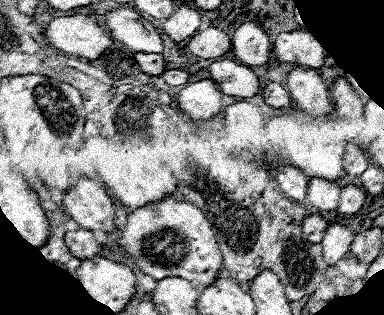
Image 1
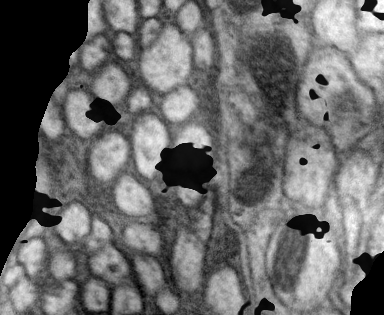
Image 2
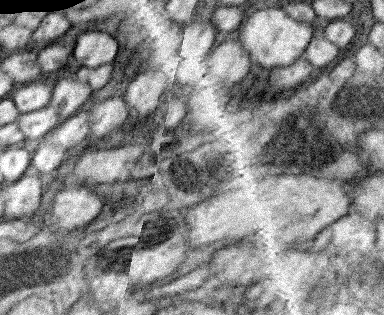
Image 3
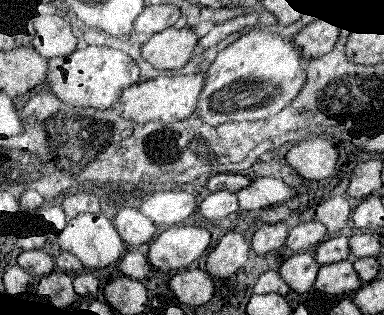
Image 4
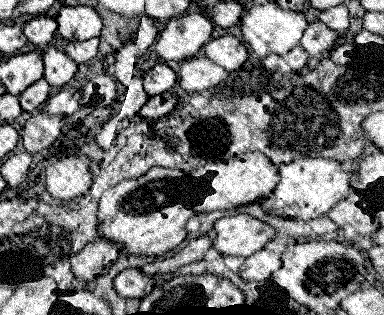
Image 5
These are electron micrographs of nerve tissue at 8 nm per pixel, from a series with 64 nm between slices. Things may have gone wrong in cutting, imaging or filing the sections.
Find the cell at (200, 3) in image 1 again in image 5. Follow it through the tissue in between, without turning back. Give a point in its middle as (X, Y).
(81, 52)

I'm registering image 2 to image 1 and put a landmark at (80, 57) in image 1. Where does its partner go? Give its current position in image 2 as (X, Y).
(240, 281)

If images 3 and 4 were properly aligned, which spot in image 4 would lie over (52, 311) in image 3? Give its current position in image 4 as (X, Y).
(357, 43)

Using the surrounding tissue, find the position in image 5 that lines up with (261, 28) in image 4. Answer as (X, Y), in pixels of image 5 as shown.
(146, 263)

